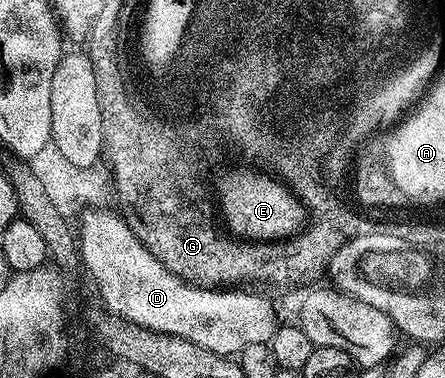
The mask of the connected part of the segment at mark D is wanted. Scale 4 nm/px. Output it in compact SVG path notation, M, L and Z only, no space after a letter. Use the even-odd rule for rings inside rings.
M94 215L80 221L78 248L83 270L91 274L91 282L100 282L112 307L151 331L186 337L202 349L229 357L239 356L246 345L272 342L278 320L276 307L266 296L255 295L252 289L211 291L186 285L145 254L124 224L111 216Z

